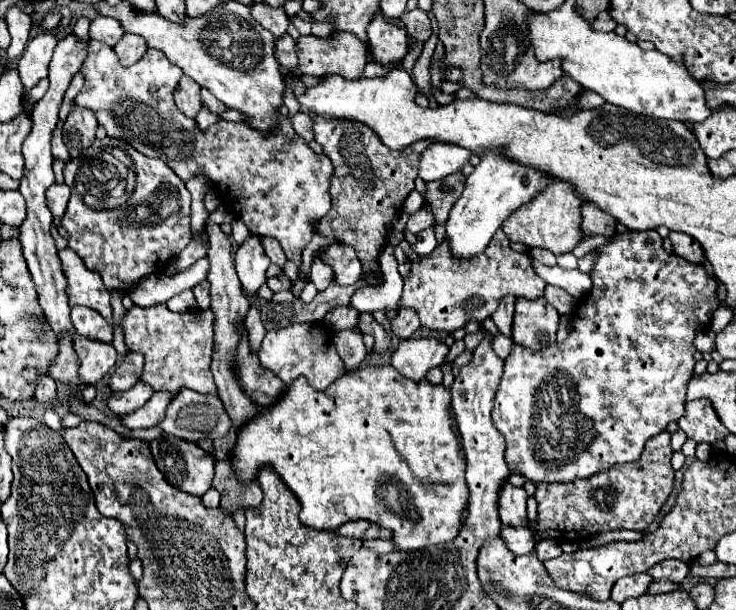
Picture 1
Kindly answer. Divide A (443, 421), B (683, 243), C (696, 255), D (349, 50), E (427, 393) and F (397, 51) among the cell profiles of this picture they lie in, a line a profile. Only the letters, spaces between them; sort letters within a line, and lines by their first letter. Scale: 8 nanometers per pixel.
A E
B C
D
F

